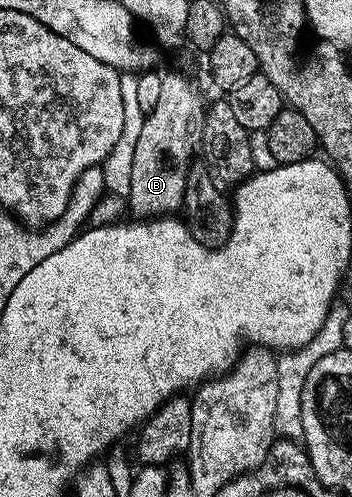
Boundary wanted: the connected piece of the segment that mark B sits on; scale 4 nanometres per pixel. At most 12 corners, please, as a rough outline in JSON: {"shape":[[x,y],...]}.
{"shape":[[165,73],[133,151],[128,208],[177,213],[204,100]]}

